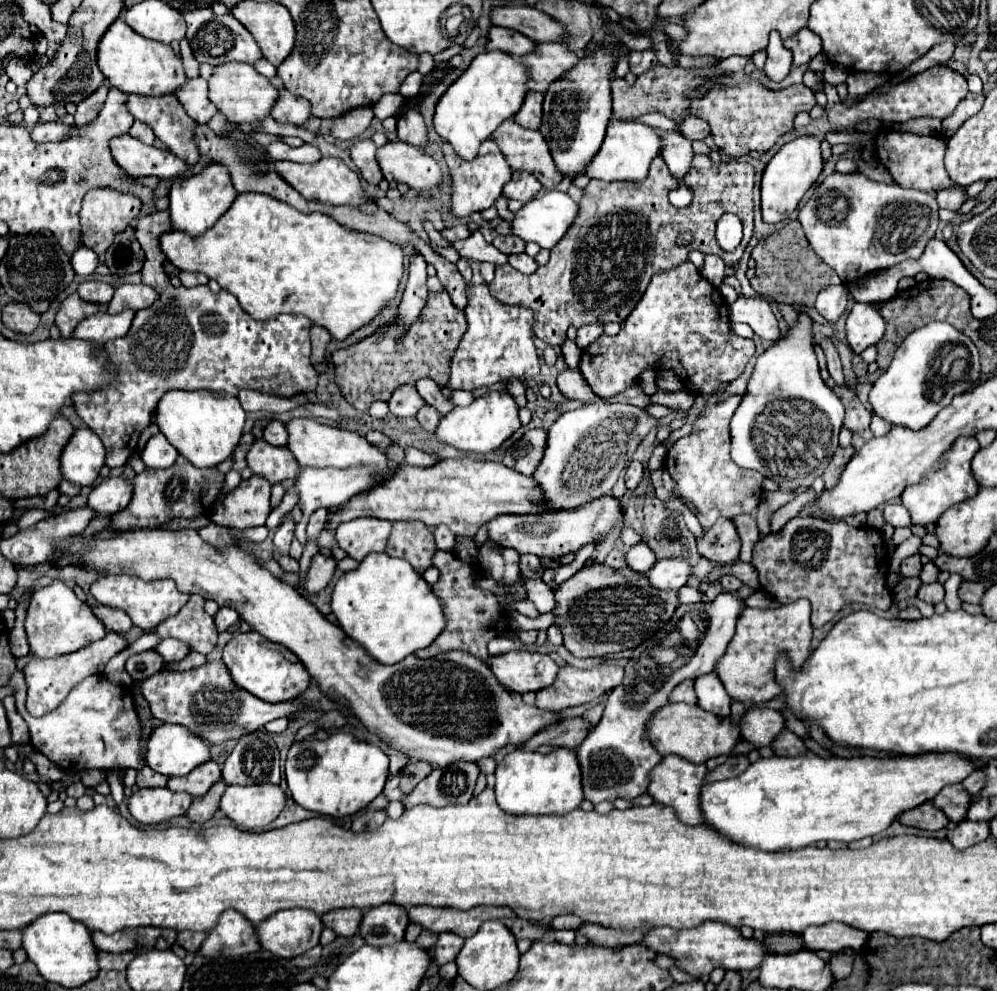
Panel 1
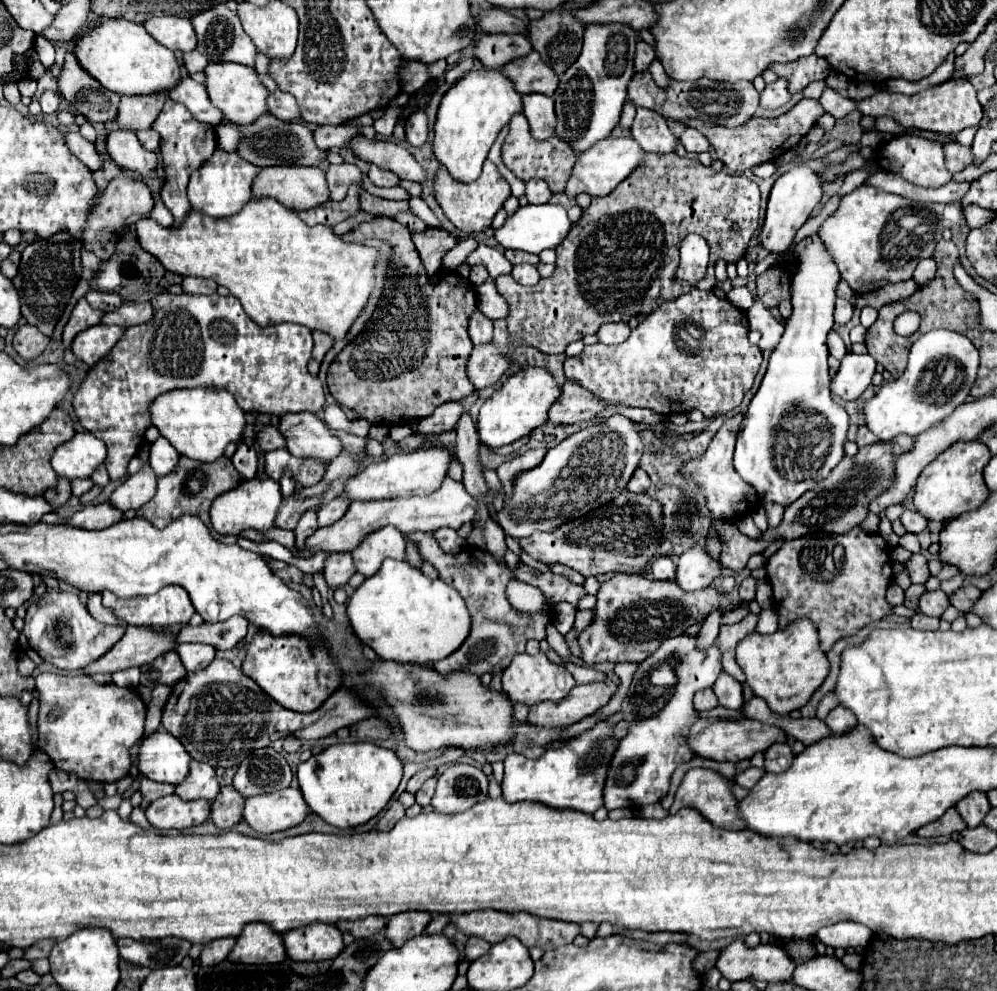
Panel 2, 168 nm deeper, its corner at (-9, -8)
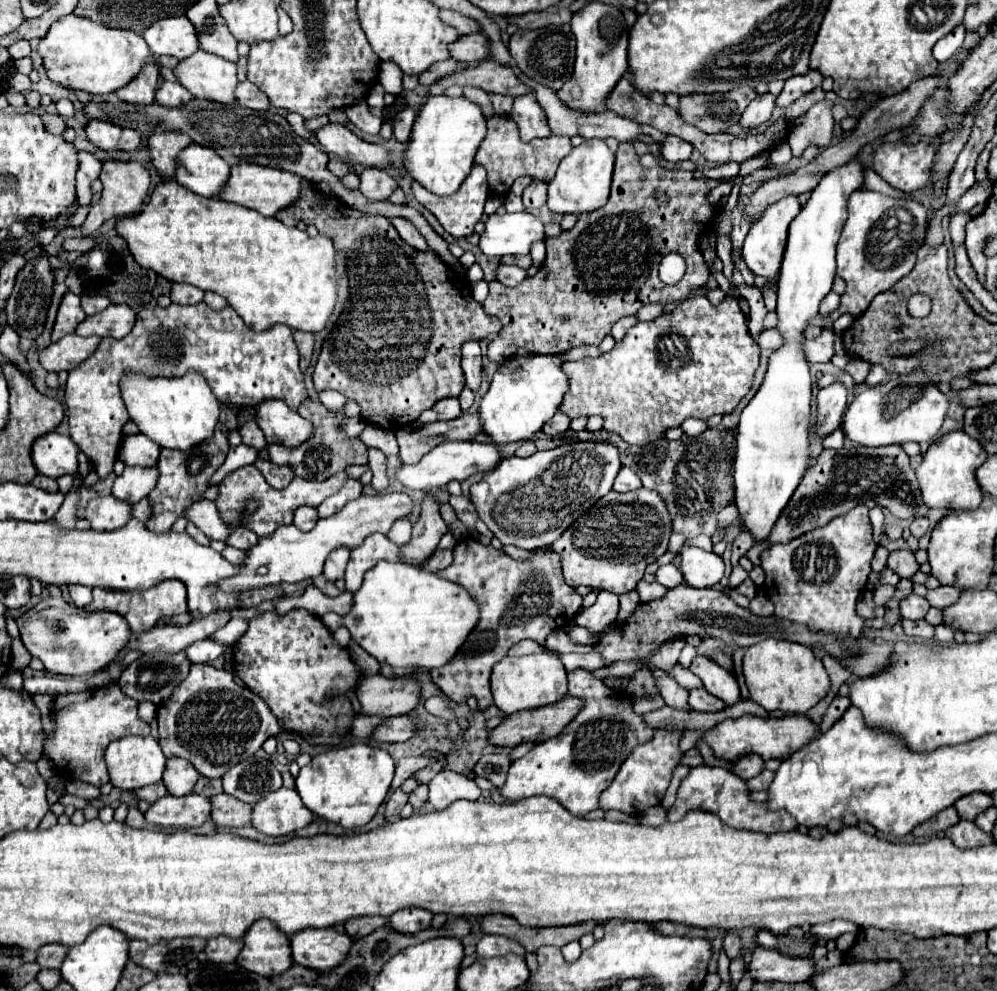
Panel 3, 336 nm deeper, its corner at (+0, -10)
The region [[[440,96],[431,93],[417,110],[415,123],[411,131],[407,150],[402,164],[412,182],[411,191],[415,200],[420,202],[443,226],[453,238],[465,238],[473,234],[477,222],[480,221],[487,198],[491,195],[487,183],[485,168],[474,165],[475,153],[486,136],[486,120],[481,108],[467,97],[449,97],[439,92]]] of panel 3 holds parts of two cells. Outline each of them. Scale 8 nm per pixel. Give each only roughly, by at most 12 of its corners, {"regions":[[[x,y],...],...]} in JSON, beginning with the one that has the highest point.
{"regions":[[[431,93],[402,164],[436,196],[455,193],[486,136],[481,108]],[[473,166],[455,193],[436,196],[415,181],[415,200],[456,239],[473,234],[491,195]]]}

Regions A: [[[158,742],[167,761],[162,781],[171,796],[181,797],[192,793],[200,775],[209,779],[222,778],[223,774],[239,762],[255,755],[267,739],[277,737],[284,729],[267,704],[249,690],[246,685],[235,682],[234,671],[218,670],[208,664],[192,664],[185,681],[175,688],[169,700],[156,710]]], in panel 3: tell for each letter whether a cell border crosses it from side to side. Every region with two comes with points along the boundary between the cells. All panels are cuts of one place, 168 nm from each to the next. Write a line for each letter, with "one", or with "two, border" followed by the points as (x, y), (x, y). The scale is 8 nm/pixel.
A: two, border (167, 758), (172, 755), (183, 757), (199, 775)

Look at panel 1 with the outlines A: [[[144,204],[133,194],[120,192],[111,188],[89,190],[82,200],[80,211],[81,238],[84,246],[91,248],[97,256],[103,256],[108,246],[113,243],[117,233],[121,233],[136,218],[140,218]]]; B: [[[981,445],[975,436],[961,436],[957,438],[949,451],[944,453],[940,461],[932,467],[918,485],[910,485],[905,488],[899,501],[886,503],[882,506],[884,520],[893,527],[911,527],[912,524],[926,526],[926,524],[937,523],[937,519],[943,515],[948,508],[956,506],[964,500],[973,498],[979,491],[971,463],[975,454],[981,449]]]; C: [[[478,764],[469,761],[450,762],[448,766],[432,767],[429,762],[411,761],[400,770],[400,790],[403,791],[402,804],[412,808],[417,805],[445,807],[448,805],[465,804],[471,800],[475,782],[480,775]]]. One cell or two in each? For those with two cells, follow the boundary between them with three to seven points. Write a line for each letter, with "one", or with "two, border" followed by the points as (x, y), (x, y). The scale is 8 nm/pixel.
A: one
B: two, border (898, 501), (908, 511), (912, 523)
C: two, border (433, 767), (412, 790), (404, 795)

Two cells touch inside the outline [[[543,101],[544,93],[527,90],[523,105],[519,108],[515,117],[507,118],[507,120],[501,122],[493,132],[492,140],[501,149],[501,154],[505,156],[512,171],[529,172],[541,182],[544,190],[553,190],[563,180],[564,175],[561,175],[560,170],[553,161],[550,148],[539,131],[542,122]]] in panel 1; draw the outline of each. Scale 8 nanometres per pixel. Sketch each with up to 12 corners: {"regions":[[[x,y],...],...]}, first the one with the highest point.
{"regions":[[[527,90],[515,122],[530,130],[542,122],[544,93]],[[507,118],[492,140],[512,171],[533,174],[544,190],[563,180],[537,130]]]}

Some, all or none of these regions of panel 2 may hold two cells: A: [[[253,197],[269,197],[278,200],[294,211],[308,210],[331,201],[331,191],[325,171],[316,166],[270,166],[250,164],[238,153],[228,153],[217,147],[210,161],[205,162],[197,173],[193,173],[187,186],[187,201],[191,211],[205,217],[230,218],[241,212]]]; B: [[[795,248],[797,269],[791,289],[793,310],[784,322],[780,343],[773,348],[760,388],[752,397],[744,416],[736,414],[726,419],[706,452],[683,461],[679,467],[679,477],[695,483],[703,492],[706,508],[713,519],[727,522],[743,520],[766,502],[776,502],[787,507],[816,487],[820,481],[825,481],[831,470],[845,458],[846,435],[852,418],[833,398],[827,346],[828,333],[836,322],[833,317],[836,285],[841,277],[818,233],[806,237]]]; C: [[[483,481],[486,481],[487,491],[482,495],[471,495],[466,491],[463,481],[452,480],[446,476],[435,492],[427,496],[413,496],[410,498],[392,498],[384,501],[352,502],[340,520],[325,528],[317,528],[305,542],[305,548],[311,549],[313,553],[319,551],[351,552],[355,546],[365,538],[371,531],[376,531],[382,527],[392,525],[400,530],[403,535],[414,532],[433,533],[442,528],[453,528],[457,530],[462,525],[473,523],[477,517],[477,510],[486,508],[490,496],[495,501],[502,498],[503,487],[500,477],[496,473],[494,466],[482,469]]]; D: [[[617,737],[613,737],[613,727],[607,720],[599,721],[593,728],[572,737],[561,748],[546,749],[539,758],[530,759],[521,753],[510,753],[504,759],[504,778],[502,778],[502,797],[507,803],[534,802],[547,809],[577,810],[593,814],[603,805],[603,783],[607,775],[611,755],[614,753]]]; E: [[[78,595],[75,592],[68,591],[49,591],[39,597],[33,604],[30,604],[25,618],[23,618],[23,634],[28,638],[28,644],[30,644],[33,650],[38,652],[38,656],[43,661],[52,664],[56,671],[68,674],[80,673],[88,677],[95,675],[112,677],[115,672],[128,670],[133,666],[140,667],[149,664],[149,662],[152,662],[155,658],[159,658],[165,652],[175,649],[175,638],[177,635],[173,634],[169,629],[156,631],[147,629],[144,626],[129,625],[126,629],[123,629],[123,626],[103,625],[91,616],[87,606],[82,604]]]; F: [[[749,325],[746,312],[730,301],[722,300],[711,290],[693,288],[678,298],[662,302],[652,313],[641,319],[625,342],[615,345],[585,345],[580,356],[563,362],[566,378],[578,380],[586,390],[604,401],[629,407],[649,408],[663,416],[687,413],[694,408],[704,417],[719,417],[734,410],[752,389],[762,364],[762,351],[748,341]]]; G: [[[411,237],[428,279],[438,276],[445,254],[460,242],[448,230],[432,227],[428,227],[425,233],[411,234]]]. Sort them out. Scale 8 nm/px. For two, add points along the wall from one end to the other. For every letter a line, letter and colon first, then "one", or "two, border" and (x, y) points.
A: two, border (261, 167), (251, 185), (253, 196)
B: two, border (743, 416), (735, 439), (732, 464), (735, 471), (748, 484), (755, 487), (762, 503)
C: one
D: one
E: two, border (125, 629), (108, 651), (94, 661), (87, 663), (78, 672)
F: one
G: one

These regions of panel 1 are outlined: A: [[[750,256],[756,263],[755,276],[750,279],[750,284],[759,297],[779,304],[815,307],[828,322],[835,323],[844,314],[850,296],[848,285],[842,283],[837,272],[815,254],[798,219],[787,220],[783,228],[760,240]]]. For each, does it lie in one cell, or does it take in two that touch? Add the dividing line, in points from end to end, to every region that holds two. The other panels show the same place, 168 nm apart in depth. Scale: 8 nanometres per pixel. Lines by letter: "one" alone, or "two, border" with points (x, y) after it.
A: two, border (842, 283), (831, 284), (822, 288), (816, 294), (814, 306)

